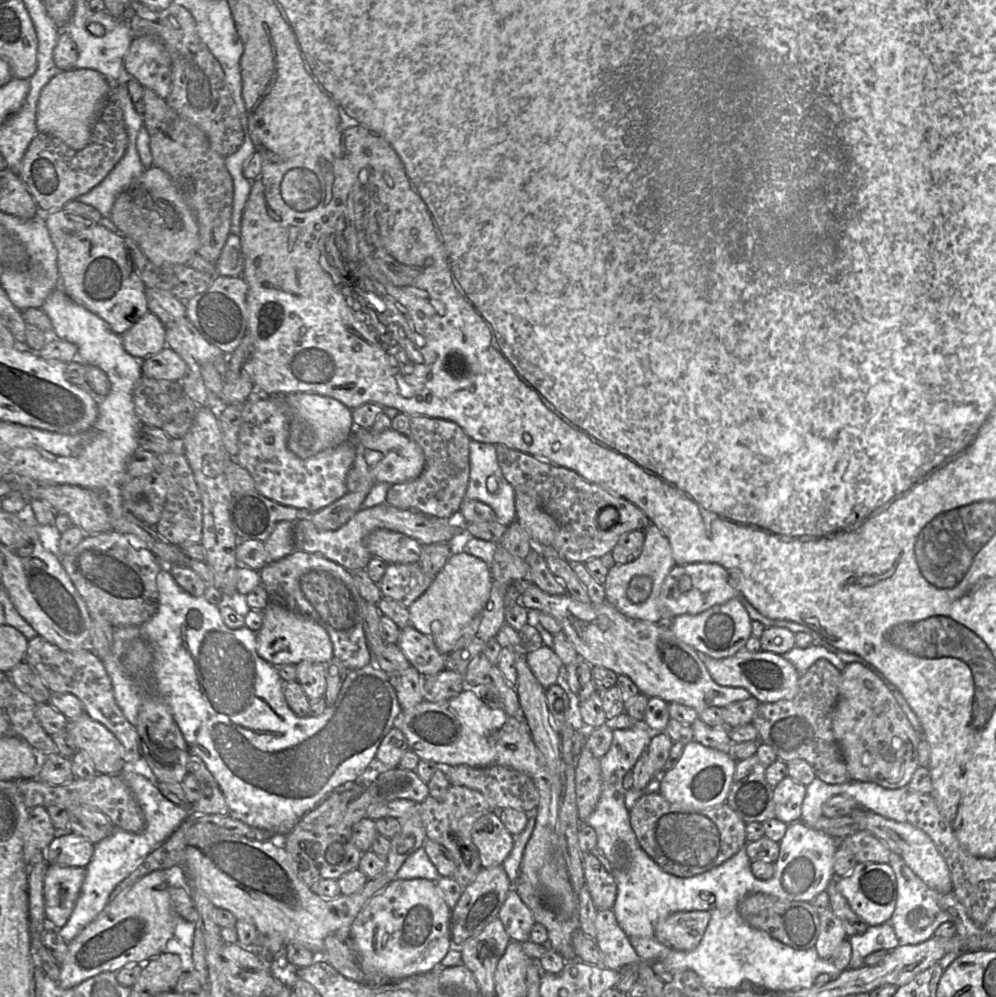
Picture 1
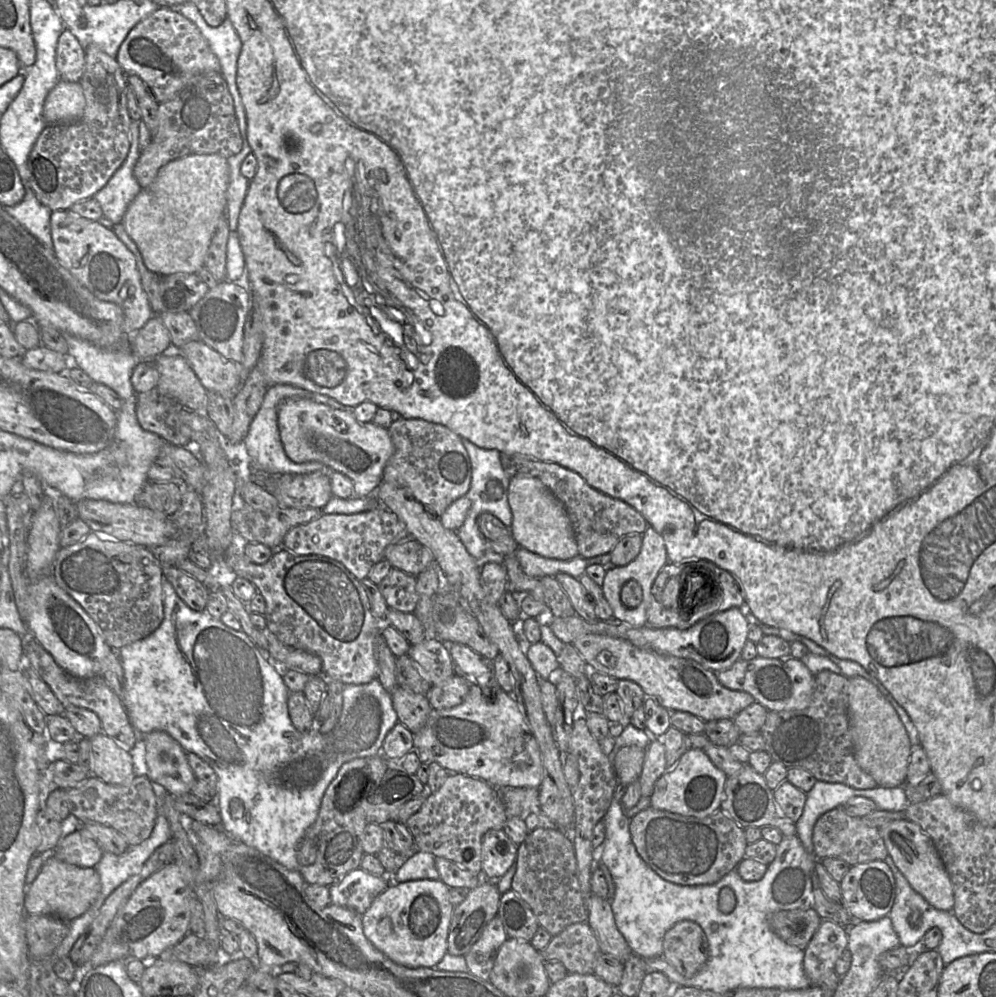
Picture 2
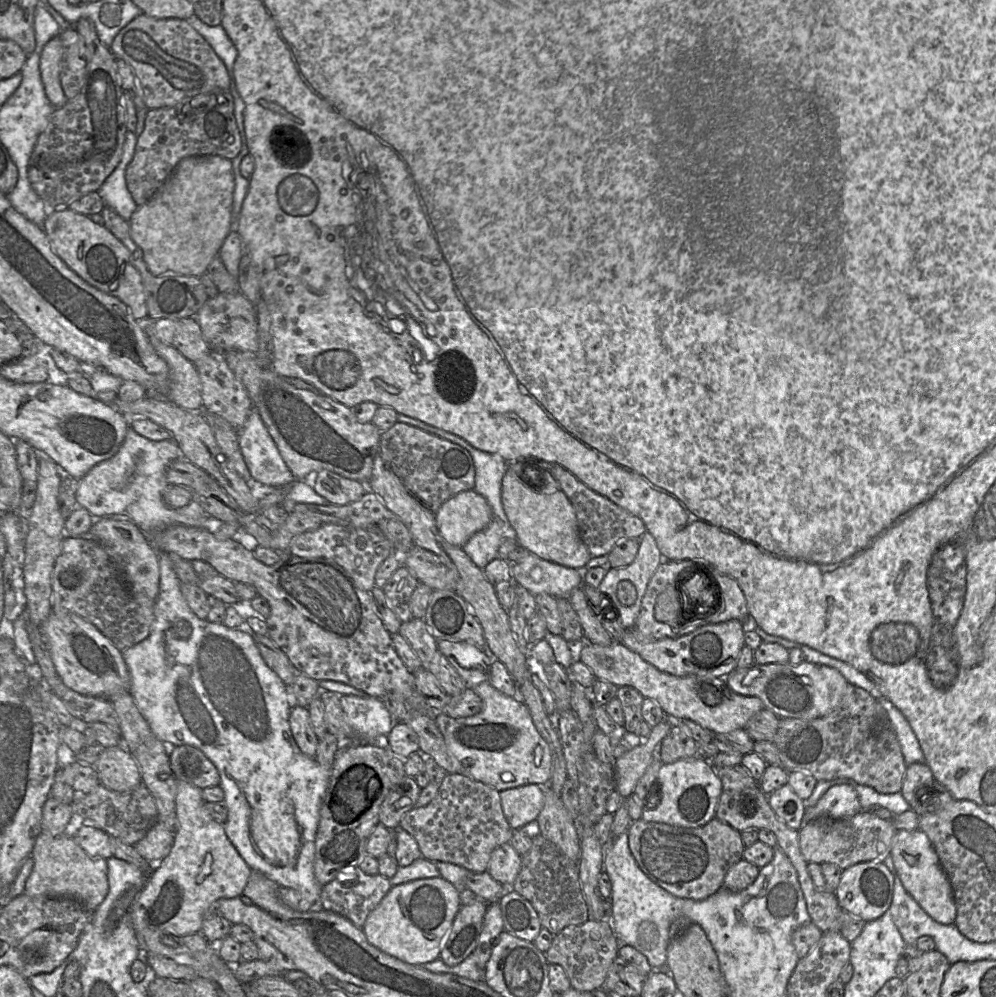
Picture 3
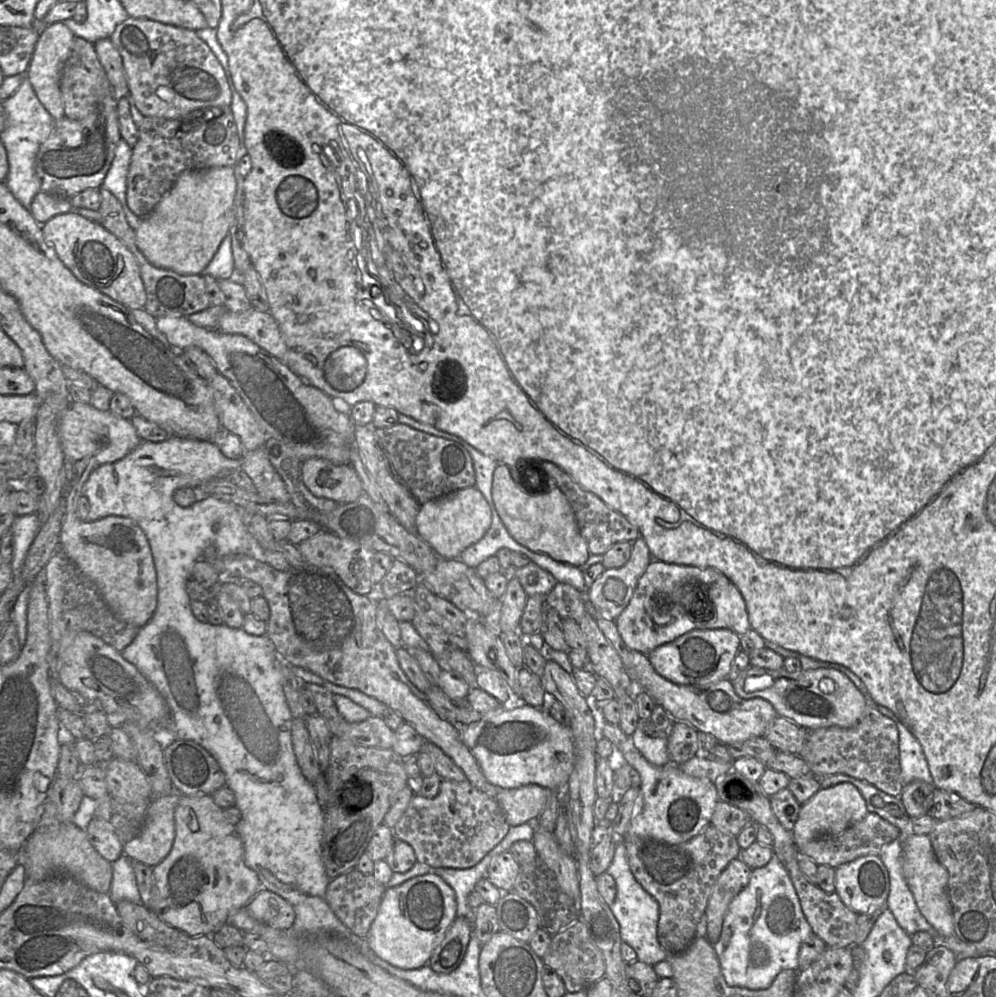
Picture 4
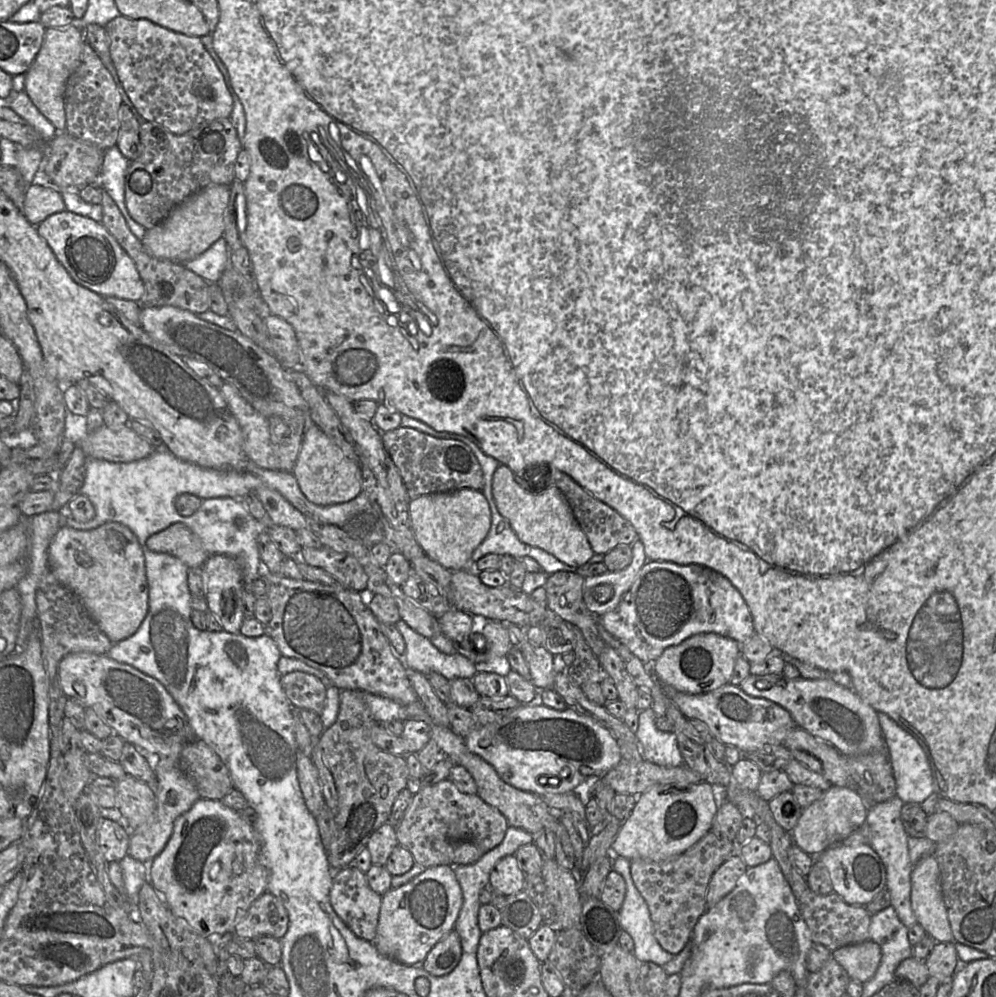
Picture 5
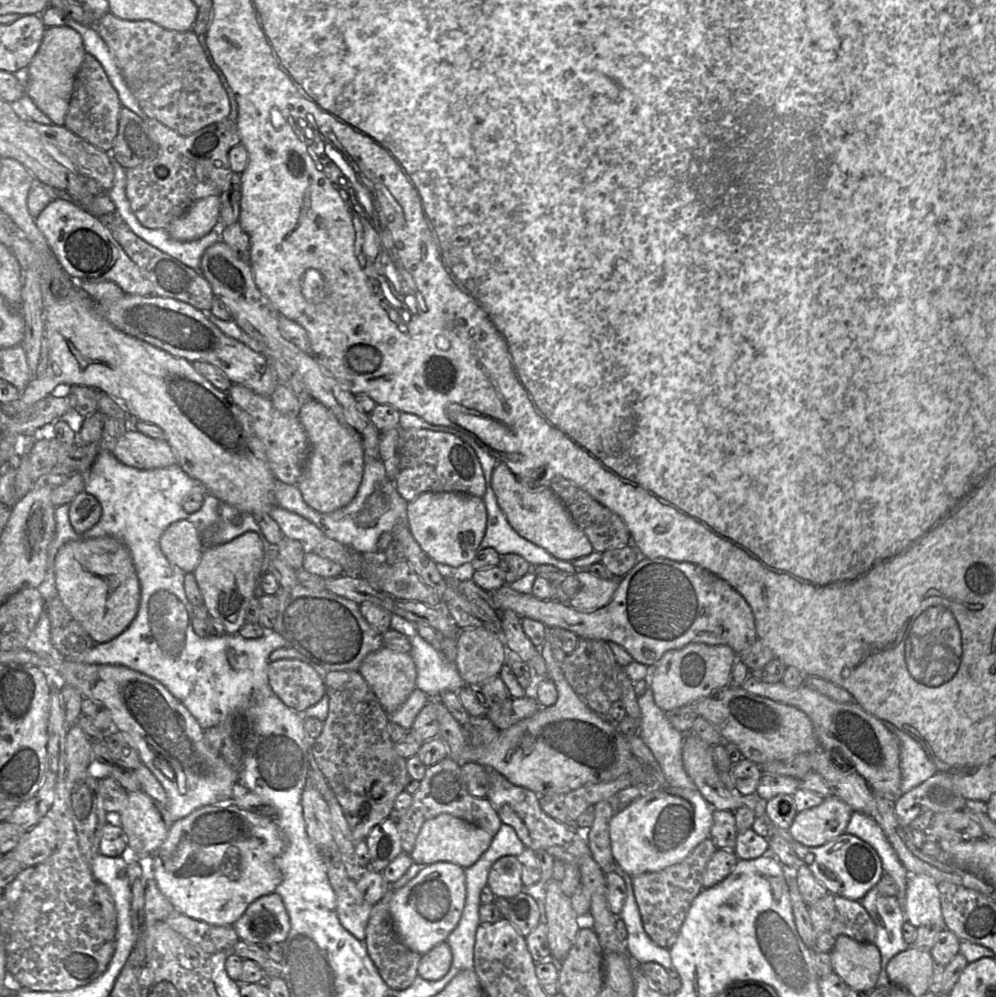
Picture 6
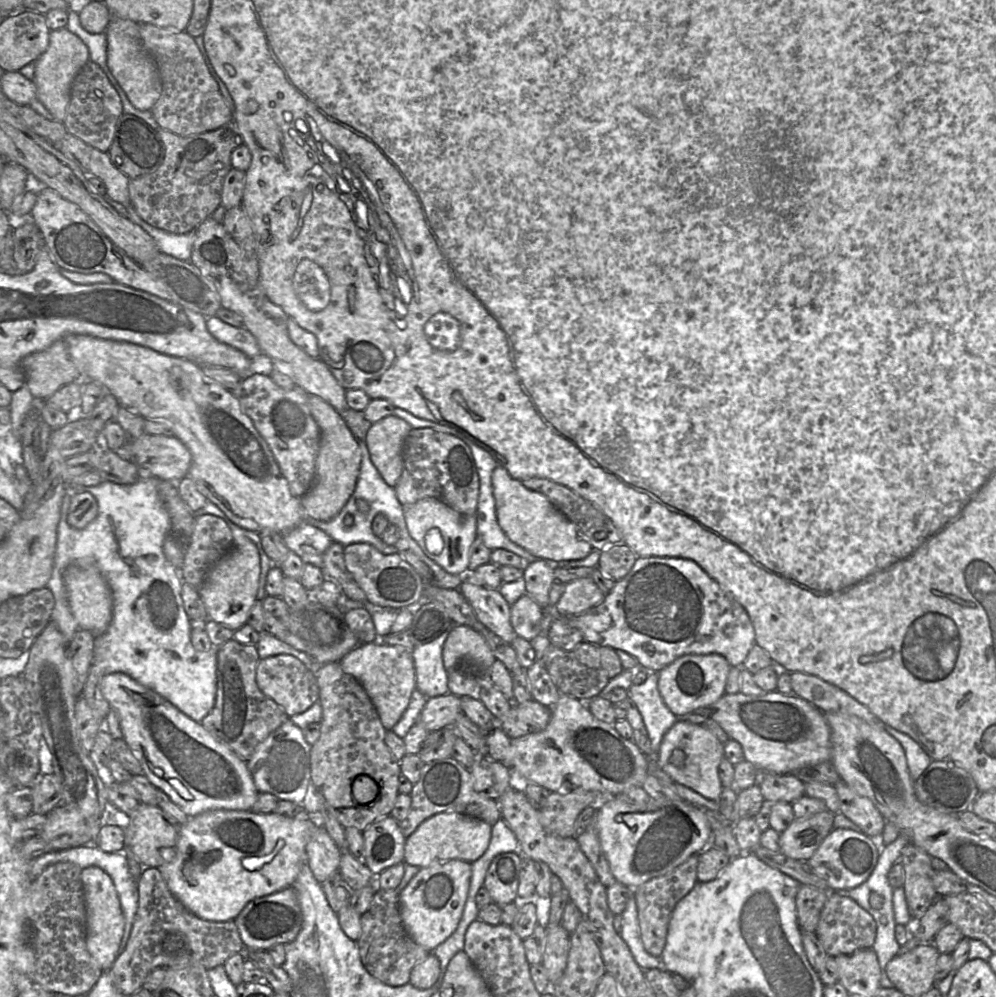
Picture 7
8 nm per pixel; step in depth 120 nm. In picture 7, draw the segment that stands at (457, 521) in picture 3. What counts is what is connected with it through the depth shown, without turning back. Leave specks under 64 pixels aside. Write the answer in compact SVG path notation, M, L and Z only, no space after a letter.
M423 498L405 507L405 521L412 539L424 554L454 575L468 571L471 545L477 536L476 514L462 514L435 498Z

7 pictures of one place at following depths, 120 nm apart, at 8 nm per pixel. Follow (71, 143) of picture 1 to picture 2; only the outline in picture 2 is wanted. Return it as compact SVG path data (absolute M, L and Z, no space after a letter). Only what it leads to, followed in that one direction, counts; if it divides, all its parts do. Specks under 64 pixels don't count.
M60 79L44 102L43 118L46 125L76 122L83 114L85 103L80 82Z

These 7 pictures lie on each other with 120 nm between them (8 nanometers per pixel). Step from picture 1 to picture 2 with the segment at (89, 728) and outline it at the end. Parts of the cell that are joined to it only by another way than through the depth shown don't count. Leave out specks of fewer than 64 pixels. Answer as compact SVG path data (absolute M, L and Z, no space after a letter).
M104 733L89 740L93 776L110 785L125 785L135 777L132 757L128 751Z

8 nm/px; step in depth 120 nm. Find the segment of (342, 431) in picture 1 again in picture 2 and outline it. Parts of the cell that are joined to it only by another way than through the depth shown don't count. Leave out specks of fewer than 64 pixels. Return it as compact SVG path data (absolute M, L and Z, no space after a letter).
M276 384L269 386L262 401L259 411L253 418L244 443L249 457L254 465L254 472L265 472L269 474L308 474L312 472L330 472L324 464L319 462L294 463L291 461L283 448L278 429L278 411L281 404L292 398L309 399L317 403L326 404L340 410L352 410L335 399L323 394L311 392L289 384Z

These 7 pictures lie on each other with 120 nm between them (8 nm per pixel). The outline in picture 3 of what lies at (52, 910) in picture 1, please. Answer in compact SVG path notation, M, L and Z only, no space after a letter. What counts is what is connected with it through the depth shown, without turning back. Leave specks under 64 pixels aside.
M41 832L35 839L30 857L34 861L22 894L31 897L70 897L80 901L89 911L94 911L108 893L107 862L84 852L73 837L52 836Z

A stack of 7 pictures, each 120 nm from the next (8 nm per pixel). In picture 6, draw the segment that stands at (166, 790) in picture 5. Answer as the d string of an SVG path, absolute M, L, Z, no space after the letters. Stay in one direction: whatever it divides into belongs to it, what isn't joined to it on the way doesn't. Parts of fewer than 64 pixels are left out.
M54 660L54 667L59 680L76 688L84 698L101 702L109 711L114 729L125 735L138 752L142 763L164 788L168 797L166 808L174 822L202 806L232 801L239 787L238 771L208 746L205 740L205 730L161 683L121 665Z

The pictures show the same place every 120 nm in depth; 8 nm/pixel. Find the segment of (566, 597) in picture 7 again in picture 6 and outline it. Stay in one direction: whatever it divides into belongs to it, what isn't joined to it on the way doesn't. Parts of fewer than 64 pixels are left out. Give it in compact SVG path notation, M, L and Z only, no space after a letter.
M576 571L574 575L580 583L580 589L570 598L568 605L582 612L592 612L607 605L622 578L602 579L586 571Z

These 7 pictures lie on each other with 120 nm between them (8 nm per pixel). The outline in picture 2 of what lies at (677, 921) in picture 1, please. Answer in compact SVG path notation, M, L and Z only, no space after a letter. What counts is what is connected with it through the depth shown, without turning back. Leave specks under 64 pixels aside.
M690 920L674 924L664 935L662 957L683 977L695 976L708 958L708 941L703 929Z

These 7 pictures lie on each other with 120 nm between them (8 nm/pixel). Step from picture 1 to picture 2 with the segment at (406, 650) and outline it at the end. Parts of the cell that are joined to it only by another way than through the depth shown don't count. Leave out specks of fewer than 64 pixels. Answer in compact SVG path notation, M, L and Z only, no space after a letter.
M428 636L410 646L408 654L421 666L432 685L442 685L455 674L448 644L453 643L443 643L434 636Z

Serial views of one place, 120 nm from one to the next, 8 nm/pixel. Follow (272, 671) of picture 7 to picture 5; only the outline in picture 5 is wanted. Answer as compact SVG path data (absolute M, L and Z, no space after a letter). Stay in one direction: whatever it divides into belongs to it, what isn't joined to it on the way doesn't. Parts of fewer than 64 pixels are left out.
M293 671L282 675L280 682L293 707L312 710L320 716L325 705L326 687L317 677Z

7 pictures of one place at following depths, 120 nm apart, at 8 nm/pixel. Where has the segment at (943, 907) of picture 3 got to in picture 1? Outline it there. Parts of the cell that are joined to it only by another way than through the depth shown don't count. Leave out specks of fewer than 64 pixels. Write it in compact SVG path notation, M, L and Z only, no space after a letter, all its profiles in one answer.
M862 807L854 809L850 815L860 826L884 841L891 852L901 856L907 866L931 889L946 894L952 891L952 881L948 866L932 839L921 829L907 822L897 822L870 812Z

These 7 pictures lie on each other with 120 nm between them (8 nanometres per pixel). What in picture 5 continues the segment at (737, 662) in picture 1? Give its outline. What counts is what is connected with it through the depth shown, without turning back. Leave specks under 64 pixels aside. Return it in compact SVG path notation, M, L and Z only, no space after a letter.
M750 674L738 686L749 696L765 698L784 709L792 716L797 727L817 739L835 747L846 757L869 754L885 750L885 739L880 727L877 711L860 696L846 687L828 679L789 679L784 674Z

